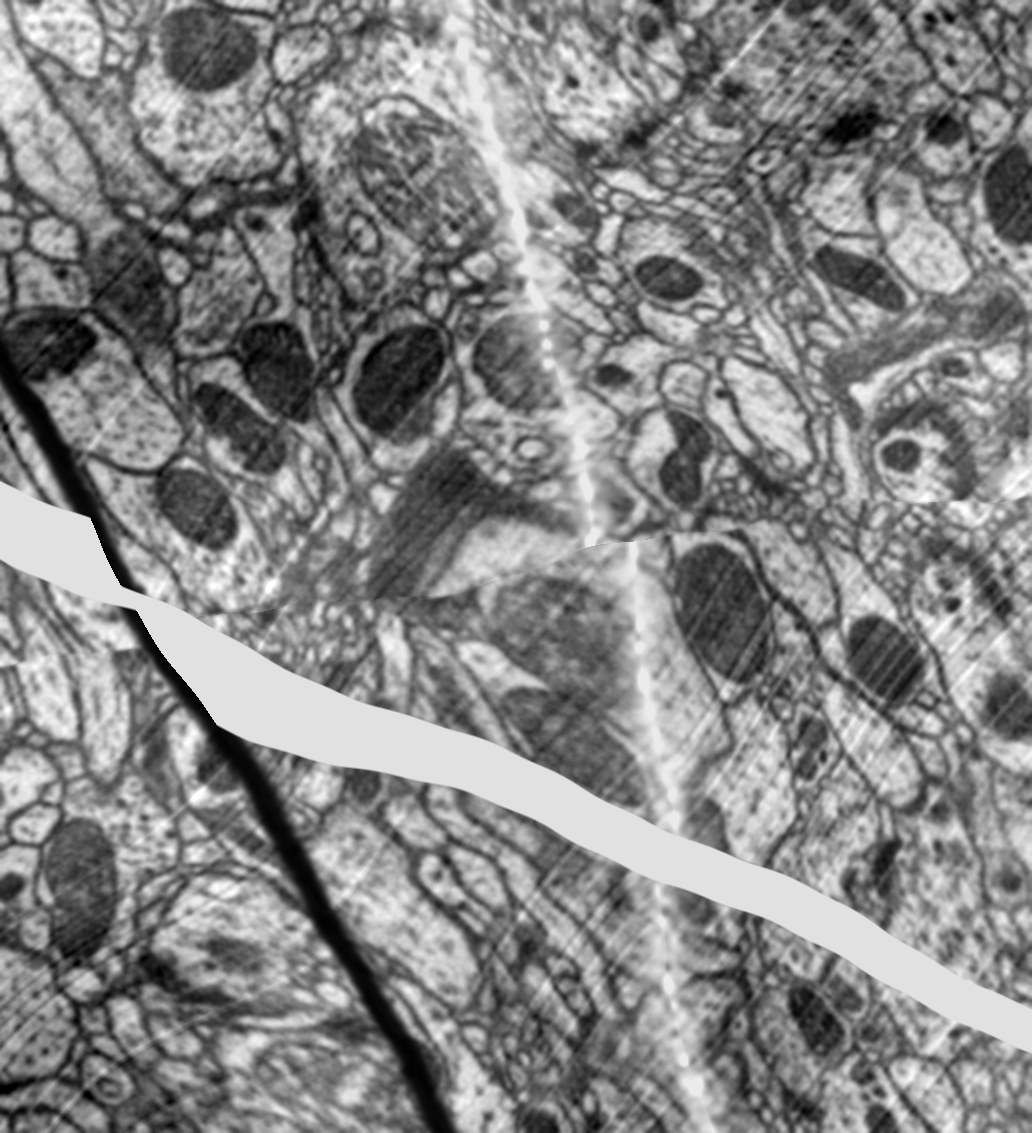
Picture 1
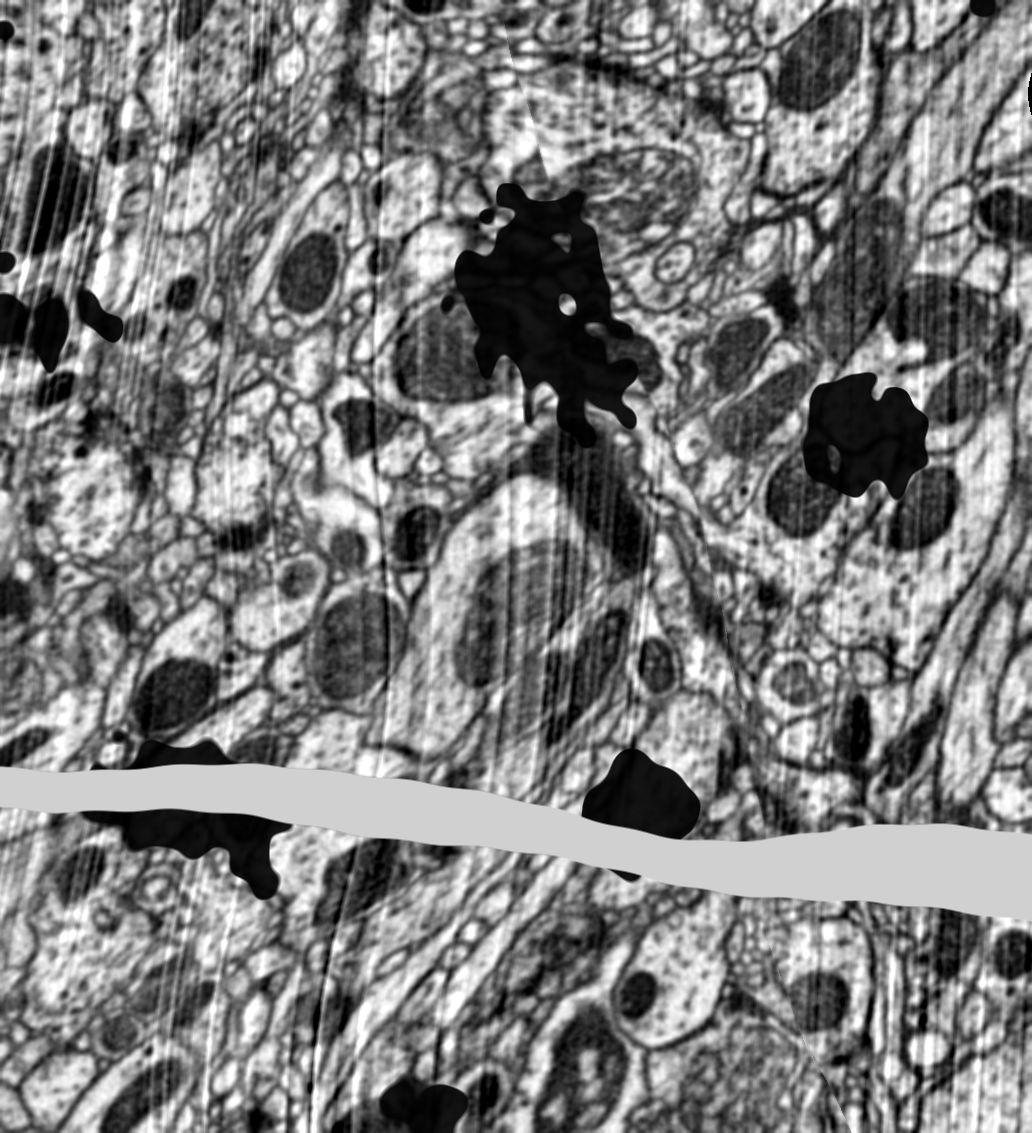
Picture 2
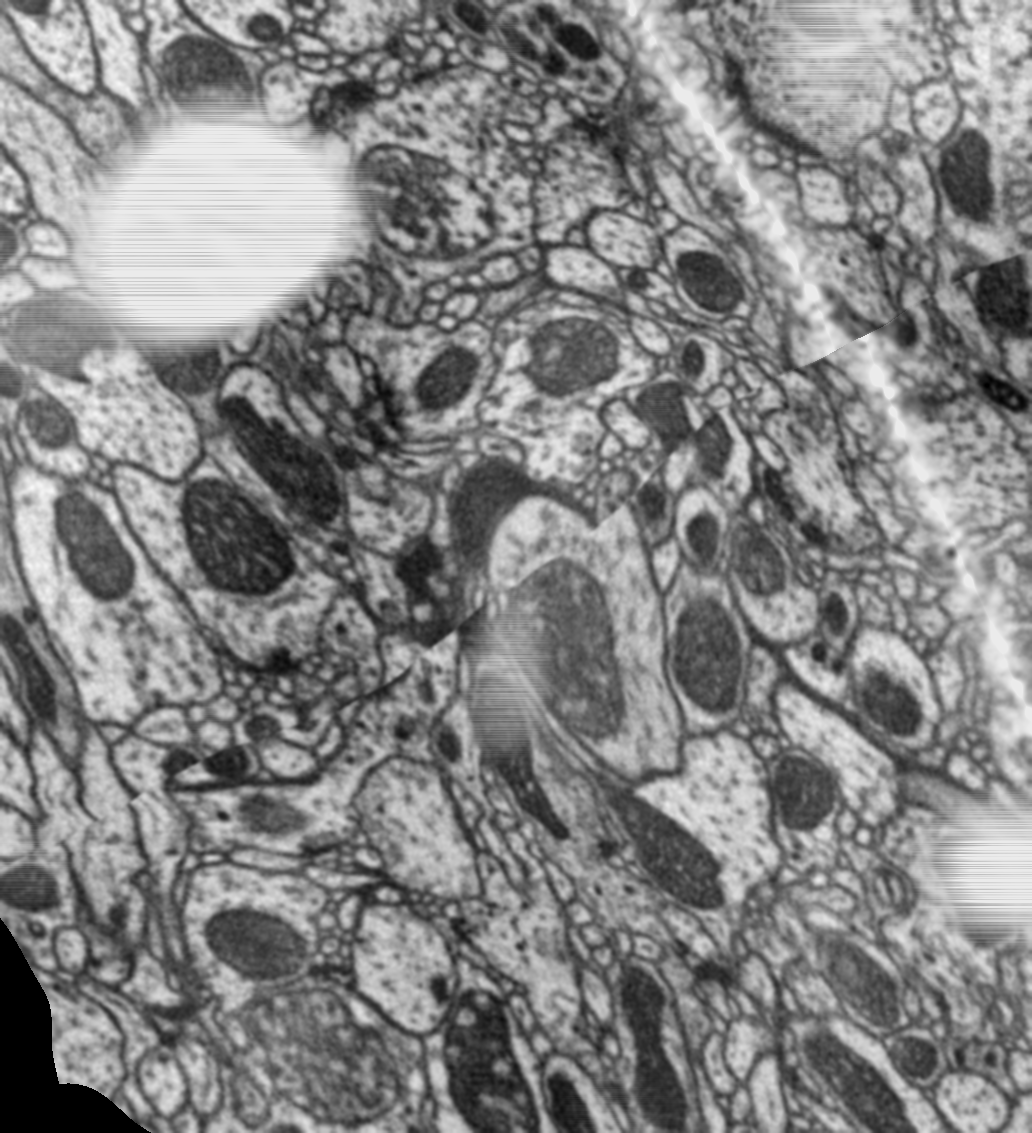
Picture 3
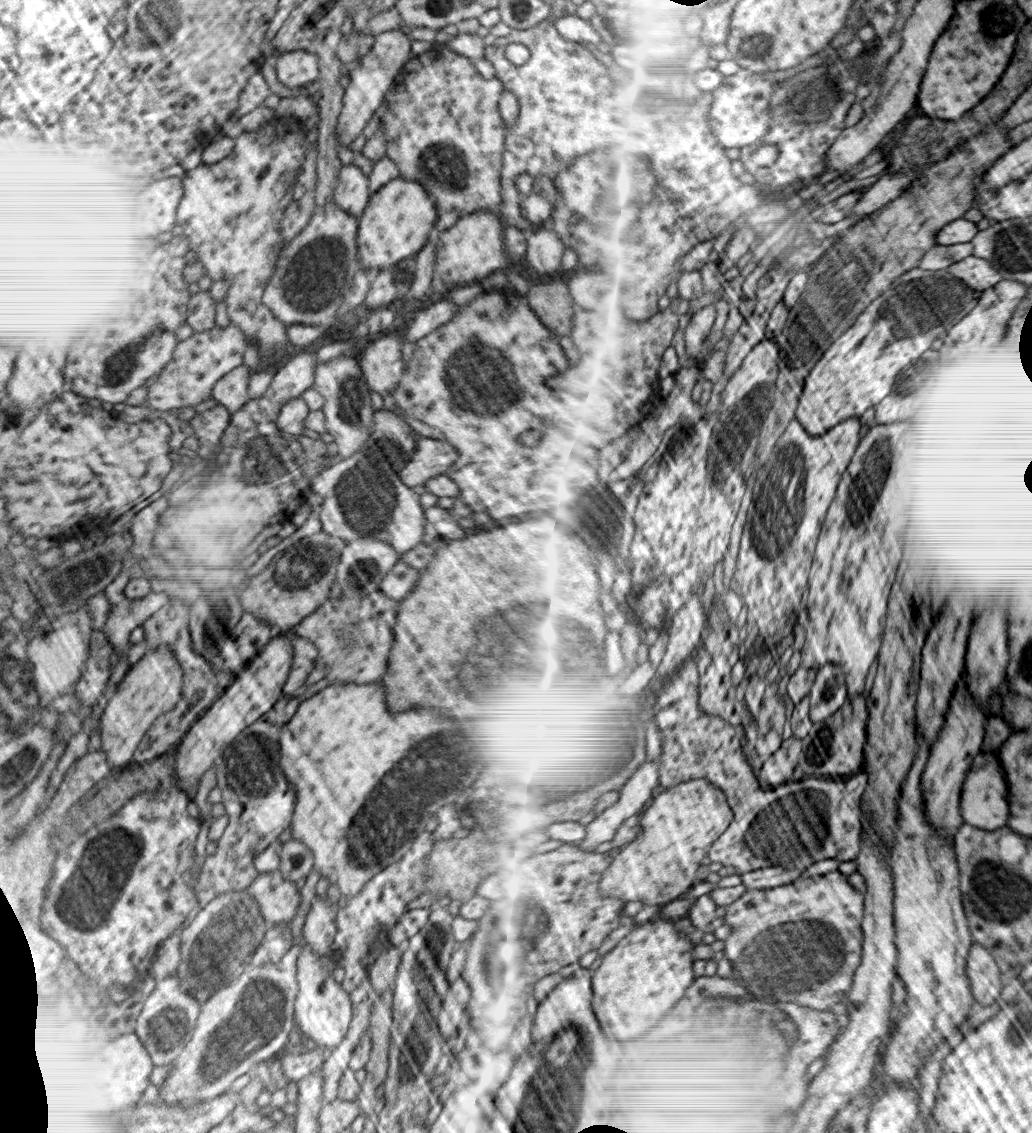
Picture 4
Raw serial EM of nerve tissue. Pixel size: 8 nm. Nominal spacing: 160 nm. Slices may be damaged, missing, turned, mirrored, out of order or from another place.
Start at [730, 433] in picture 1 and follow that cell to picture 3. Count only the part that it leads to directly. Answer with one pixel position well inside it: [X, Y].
[771, 395]

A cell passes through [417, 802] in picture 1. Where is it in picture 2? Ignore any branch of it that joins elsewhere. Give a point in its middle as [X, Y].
[632, 720]

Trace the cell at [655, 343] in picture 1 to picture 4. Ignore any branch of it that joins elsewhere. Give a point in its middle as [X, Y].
[365, 501]

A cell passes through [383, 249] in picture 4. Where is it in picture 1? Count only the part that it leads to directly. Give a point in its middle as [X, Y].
[549, 205]

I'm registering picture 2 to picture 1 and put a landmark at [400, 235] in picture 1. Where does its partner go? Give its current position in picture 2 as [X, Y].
[640, 260]

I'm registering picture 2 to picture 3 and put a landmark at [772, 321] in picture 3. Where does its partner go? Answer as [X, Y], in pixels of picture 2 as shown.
[247, 320]

